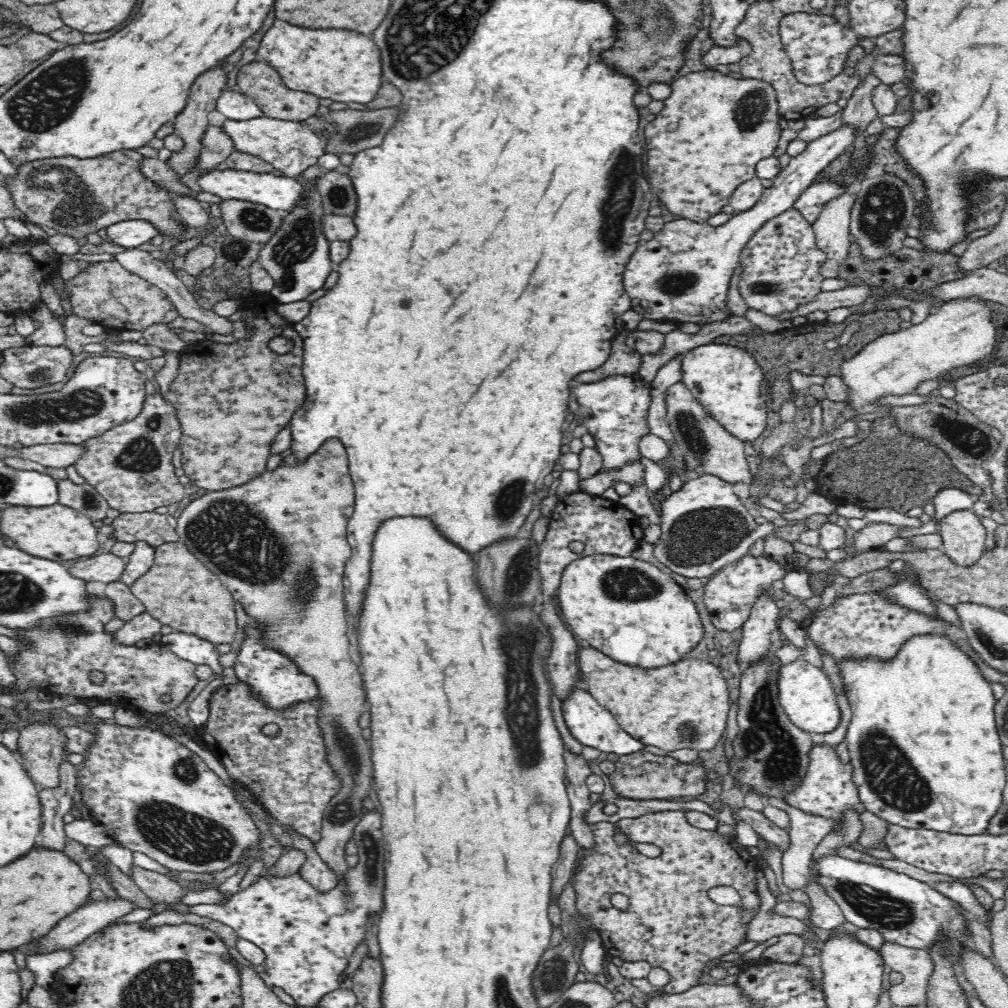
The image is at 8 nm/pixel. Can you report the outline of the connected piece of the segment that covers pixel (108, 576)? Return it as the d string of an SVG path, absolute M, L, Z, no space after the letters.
M100 554L100 556L88 557L84 562L72 564L70 574L88 582L109 583L117 582L125 572L128 557L119 558L114 554Z

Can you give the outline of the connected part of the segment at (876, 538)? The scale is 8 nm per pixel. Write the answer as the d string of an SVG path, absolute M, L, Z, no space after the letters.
M871 522L854 534L852 544L827 552L827 558L834 563L842 561L846 556L858 555L859 552L879 550L886 542L898 537L898 533L904 526L896 526L888 523Z

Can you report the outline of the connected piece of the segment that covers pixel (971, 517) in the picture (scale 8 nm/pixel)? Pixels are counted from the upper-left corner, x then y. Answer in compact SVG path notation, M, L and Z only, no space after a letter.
M956 510L939 522L942 550L952 563L973 566L984 554L986 528L974 510Z

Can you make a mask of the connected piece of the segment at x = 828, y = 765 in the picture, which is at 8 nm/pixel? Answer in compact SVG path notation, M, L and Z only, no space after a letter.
M818 738L809 752L809 765L807 775L804 776L800 786L785 794L785 801L789 806L797 808L806 814L815 814L824 818L832 818L836 823L834 831L841 828L842 814L846 810L855 810L858 814L865 811L862 801L858 796L858 787L854 784L852 763L842 762L836 749L828 743L822 743Z

